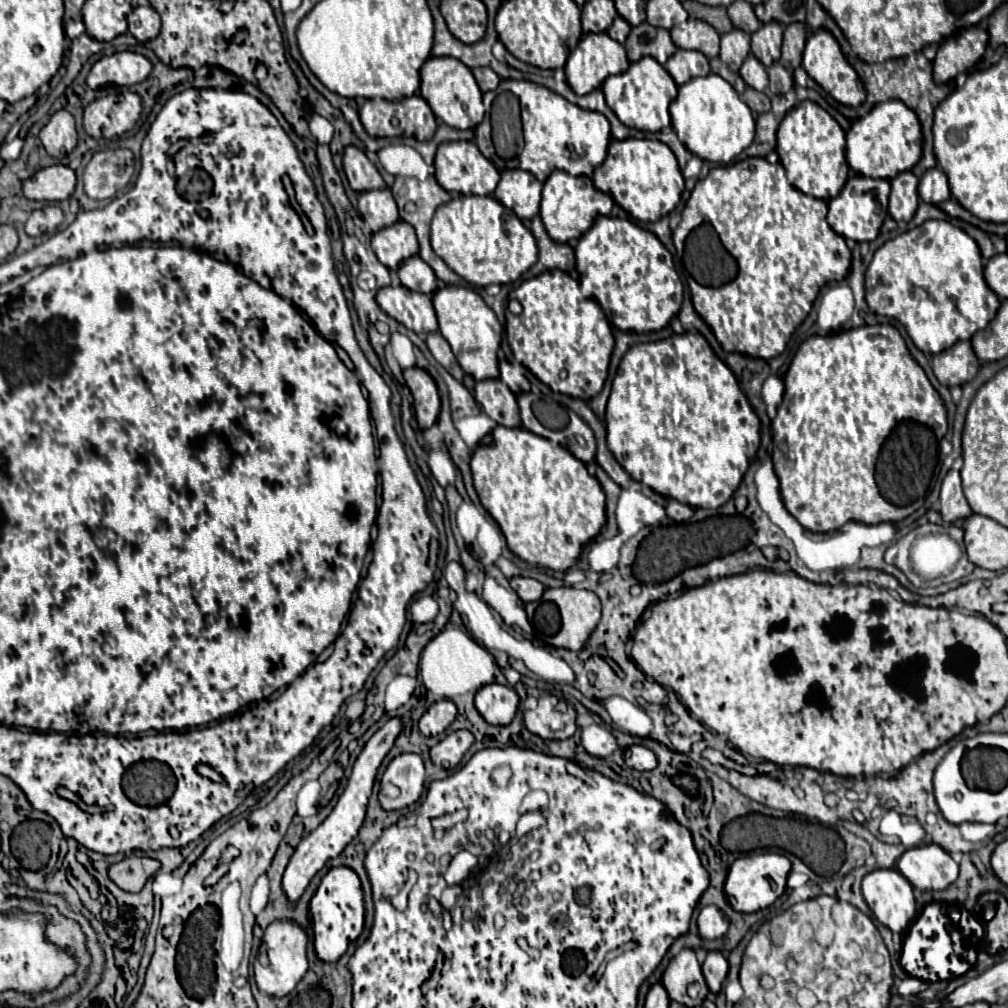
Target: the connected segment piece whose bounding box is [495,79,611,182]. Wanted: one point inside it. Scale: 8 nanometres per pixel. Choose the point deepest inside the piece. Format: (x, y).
(558, 134)

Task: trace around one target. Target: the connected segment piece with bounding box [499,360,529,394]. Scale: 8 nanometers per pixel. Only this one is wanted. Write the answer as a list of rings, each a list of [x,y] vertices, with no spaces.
[[[501,360],[499,362],[499,370],[501,370],[501,380],[515,392],[515,394],[521,394],[521,392],[527,392],[529,390],[529,380],[519,372],[515,370],[507,360]]]

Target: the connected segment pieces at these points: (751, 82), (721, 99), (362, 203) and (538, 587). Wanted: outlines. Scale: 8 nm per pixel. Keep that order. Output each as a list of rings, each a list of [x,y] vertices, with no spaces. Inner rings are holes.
[[[749,54],[745,58],[739,74],[743,76],[747,86],[751,86],[755,90],[761,90],[761,92],[767,88],[767,70],[765,70],[765,66],[753,54]]]
[[[713,72],[707,76],[691,78],[683,86],[679,86],[679,94],[669,104],[669,112],[679,140],[687,146],[689,152],[709,162],[731,162],[755,138],[755,118],[751,108],[741,102],[739,94],[727,80]]]
[[[389,188],[383,190],[365,190],[359,192],[357,198],[359,204],[359,214],[365,220],[365,224],[375,232],[385,226],[391,226],[393,222],[399,220],[397,214],[397,204],[391,196]]]
[[[513,576],[511,580],[511,588],[519,594],[519,598],[527,604],[527,602],[535,602],[541,598],[545,586],[535,580],[535,578],[525,578],[525,576]]]

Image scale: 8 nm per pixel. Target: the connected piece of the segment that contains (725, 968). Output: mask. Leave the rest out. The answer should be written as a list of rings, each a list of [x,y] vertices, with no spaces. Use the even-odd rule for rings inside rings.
[[[711,950],[703,962],[703,976],[707,980],[707,986],[713,994],[717,994],[727,978],[729,972],[729,962],[719,950]]]

